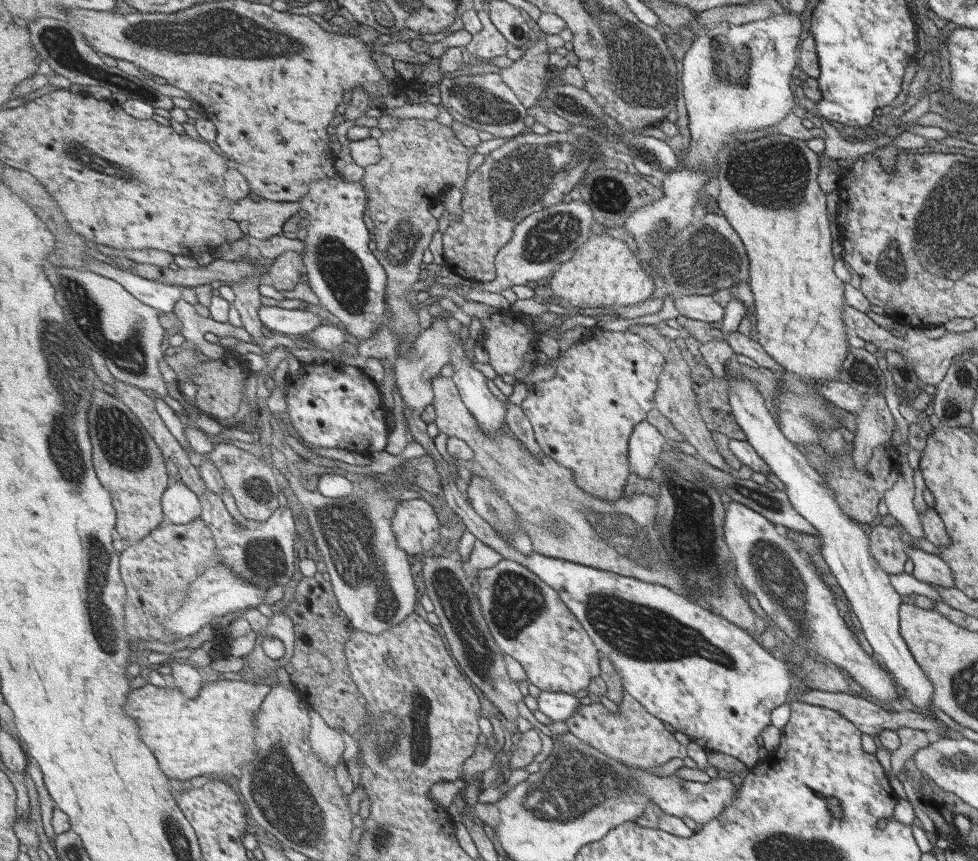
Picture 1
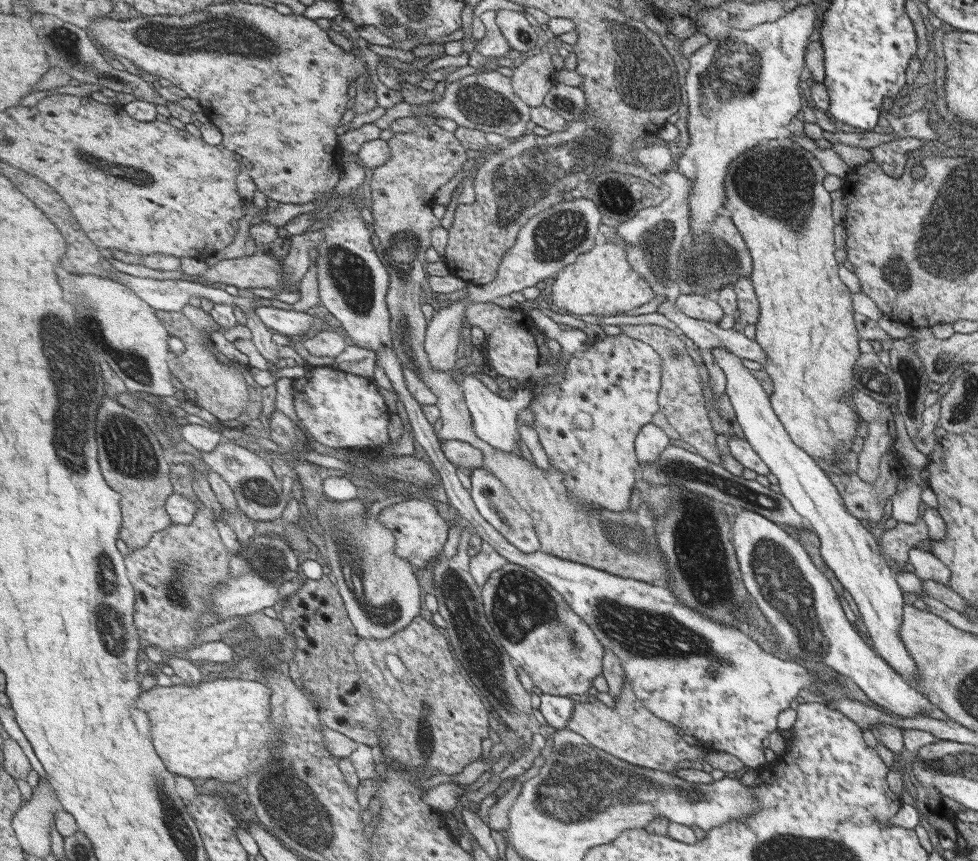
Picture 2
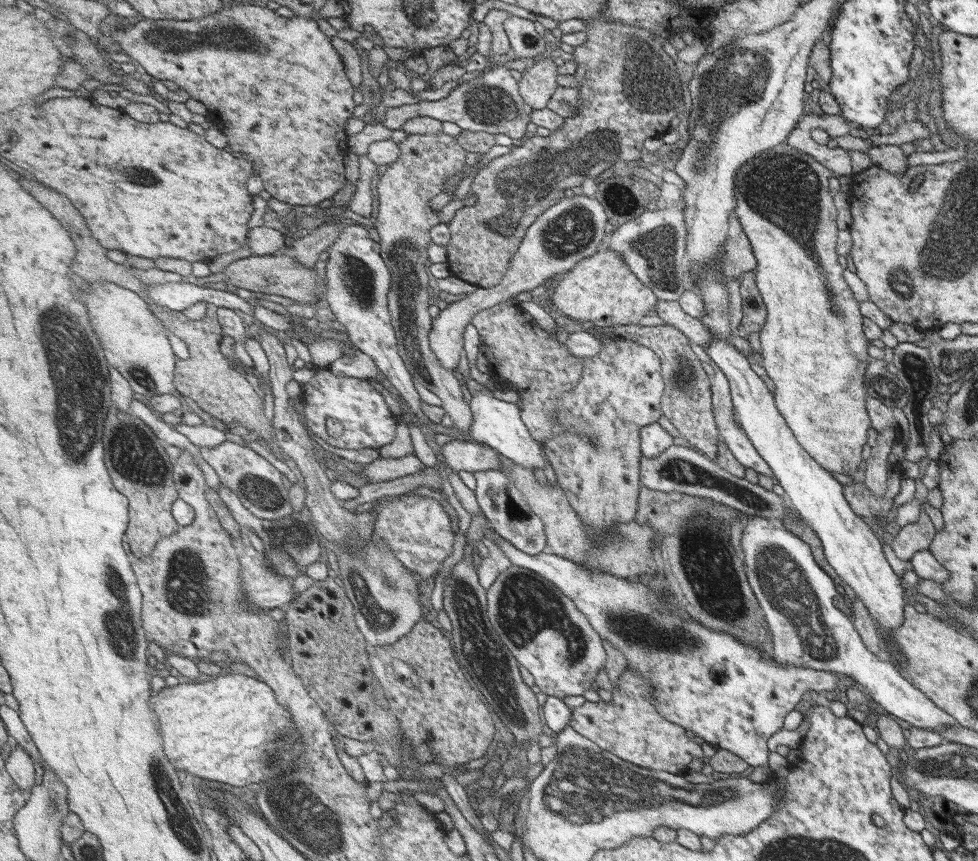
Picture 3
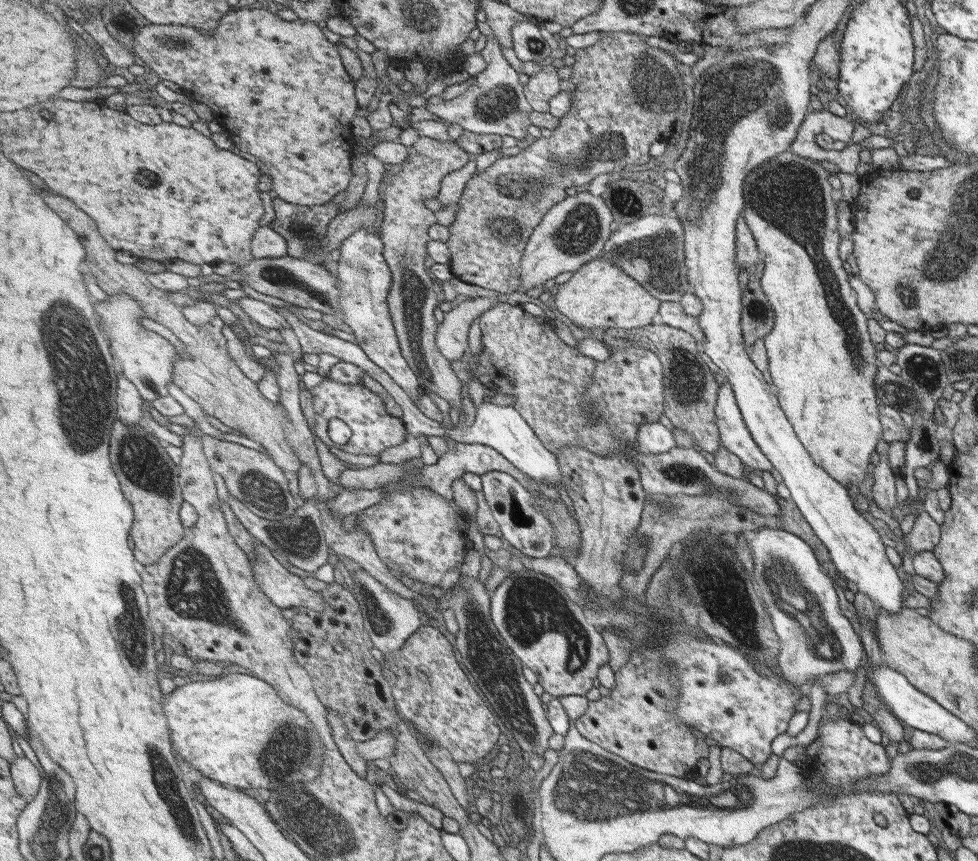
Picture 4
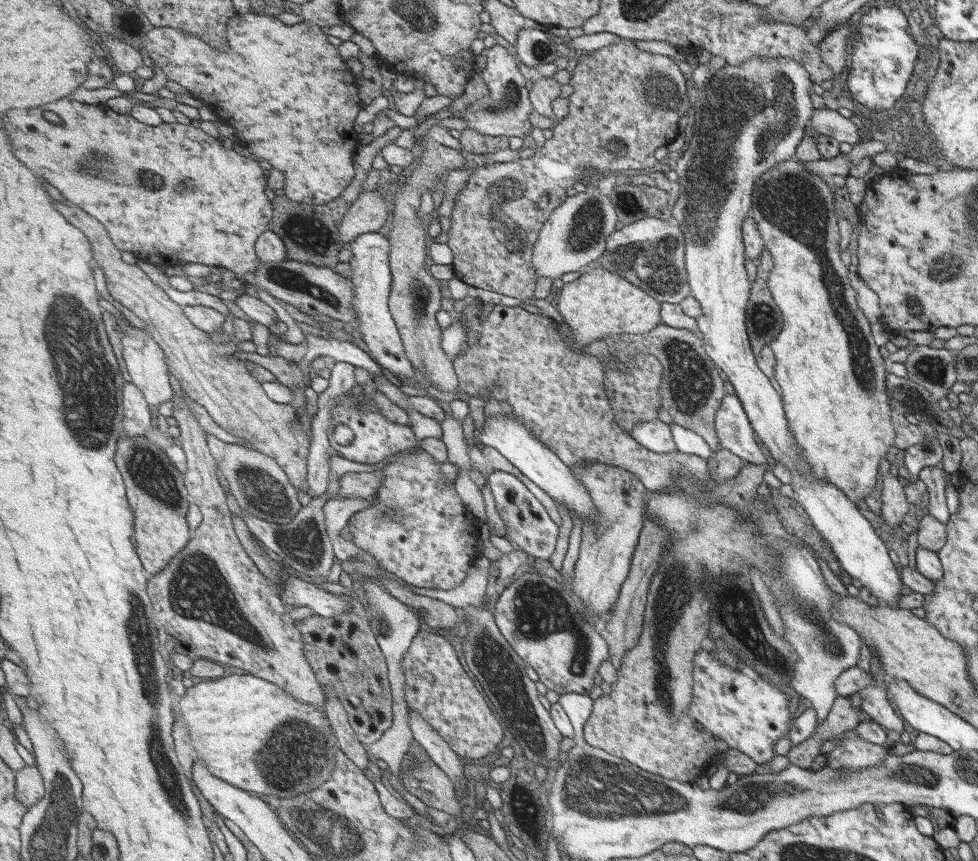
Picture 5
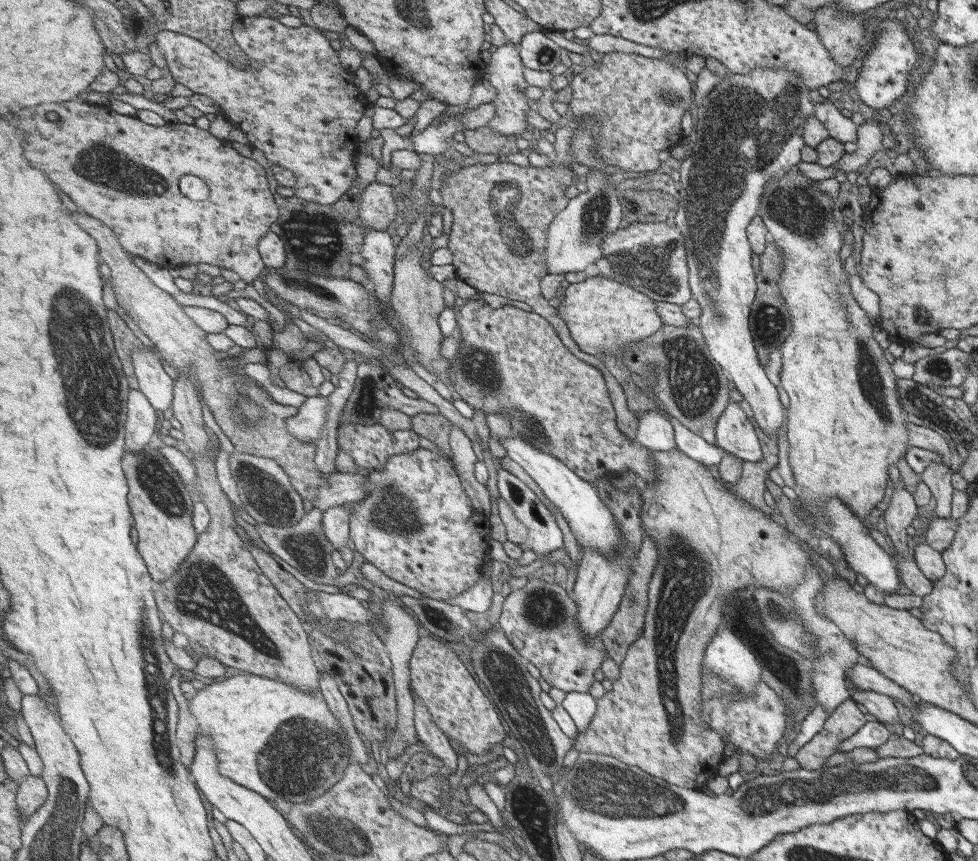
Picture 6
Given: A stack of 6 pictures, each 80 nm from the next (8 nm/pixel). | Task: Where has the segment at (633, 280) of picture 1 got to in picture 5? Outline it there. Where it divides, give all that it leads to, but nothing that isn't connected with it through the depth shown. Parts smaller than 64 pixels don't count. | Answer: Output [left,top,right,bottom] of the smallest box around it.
[555,268,660,346]

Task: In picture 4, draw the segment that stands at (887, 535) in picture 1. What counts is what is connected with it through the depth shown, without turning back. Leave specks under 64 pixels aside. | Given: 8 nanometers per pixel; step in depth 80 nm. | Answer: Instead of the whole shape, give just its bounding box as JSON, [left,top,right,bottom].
[898,511,939,556]

